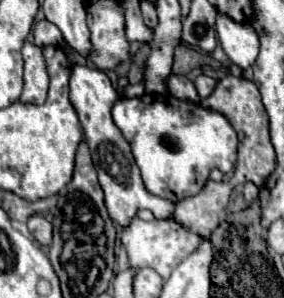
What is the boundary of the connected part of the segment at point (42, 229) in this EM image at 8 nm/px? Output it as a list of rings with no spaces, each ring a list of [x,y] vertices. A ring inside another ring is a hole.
[[[33,215],[27,221],[27,227],[29,227],[29,231],[31,231],[35,241],[39,241],[41,245],[49,245],[51,243],[51,223],[45,217]]]

